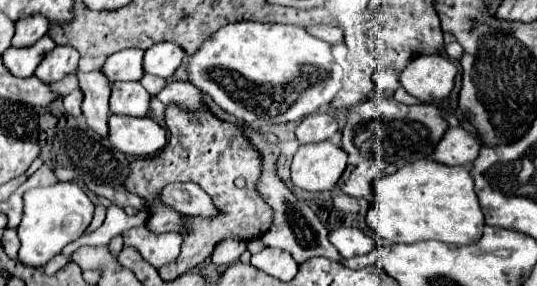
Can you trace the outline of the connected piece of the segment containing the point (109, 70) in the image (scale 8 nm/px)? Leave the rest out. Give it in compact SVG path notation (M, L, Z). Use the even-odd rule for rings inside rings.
M125 48L109 56L101 68L109 82L117 80L141 80L143 76L143 50Z

